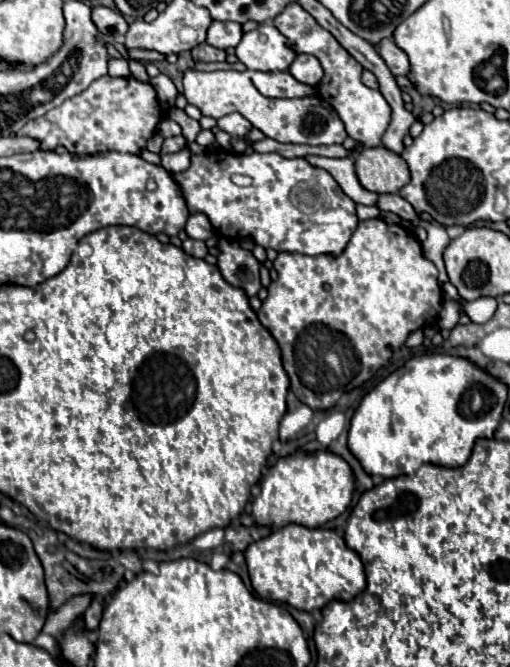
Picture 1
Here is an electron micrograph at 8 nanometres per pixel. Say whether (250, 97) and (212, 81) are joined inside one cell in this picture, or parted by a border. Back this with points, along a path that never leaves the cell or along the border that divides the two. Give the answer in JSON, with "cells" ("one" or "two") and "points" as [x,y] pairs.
{"cells":"one","points":[[233,90]]}

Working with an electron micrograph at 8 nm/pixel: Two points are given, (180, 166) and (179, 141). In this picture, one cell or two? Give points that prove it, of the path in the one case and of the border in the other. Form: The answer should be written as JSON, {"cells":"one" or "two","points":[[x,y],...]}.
{"cells":"two","points":[[161,155],[170,155],[171,153],[181,152],[182,150],[185,150],[188,146]]}

